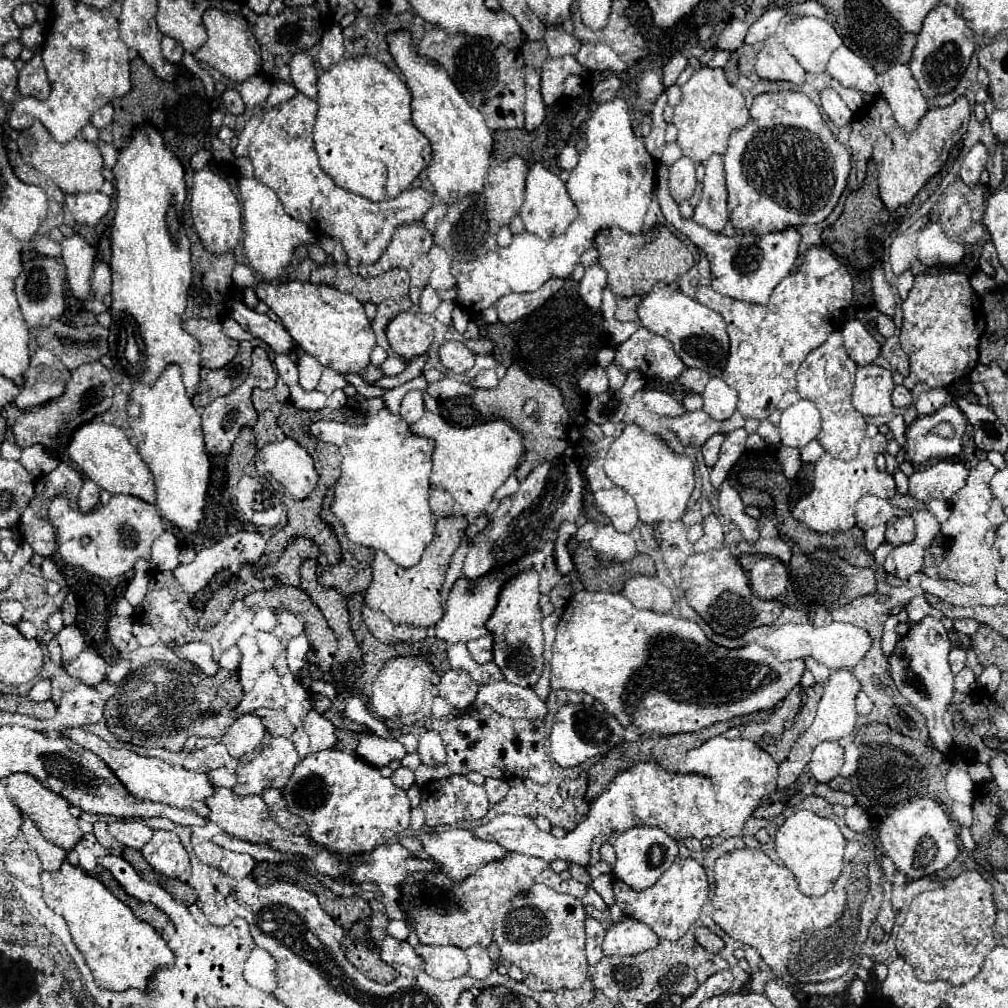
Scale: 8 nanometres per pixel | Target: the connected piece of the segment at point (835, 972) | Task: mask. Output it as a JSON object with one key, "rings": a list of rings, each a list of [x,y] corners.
{"rings":[[[803,801],[793,807],[787,806],[780,815],[772,819],[768,819],[767,820],[768,825],[767,826],[765,825],[765,828],[762,828],[765,829],[765,831],[769,833],[769,837],[771,837],[771,839],[769,839],[769,857],[767,857],[767,855],[765,855],[763,851],[759,851],[759,849],[747,849],[747,847],[745,847],[745,849],[737,849],[737,851],[729,851],[729,853],[721,855],[721,857],[719,857],[717,861],[715,861],[715,865],[713,865],[713,879],[715,879],[715,895],[713,895],[713,899],[711,899],[711,909],[713,909],[713,921],[715,921],[715,923],[717,923],[717,925],[719,925],[719,927],[721,927],[721,929],[723,929],[723,931],[725,931],[725,933],[729,935],[729,937],[733,937],[735,941],[739,941],[739,943],[745,943],[745,945],[751,945],[751,947],[755,947],[755,949],[759,951],[761,959],[763,959],[763,961],[767,963],[767,967],[769,967],[769,969],[771,969],[771,971],[773,971],[773,973],[775,973],[775,975],[777,975],[779,979],[783,979],[785,983],[791,983],[791,985],[795,985],[795,983],[809,983],[809,981],[829,981],[829,979],[837,979],[837,977],[841,977],[843,973],[847,973],[847,971],[851,969],[851,965],[853,965],[853,963],[857,961],[857,955],[859,955],[859,949],[861,949],[863,941],[867,939],[867,933],[869,933],[869,925],[871,925],[871,923],[873,923],[873,919],[877,917],[877,911],[879,911],[879,905],[881,905],[881,899],[883,899],[883,883],[885,883],[885,875],[883,875],[883,871],[881,871],[879,863],[877,863],[877,861],[875,861],[873,857],[869,857],[869,847],[865,847],[865,845],[863,845],[863,843],[859,843],[859,841],[849,841],[849,843],[847,843],[847,849],[845,849],[845,863],[843,863],[843,873],[841,873],[841,877],[839,877],[839,879],[835,881],[833,889],[831,889],[829,893],[821,895],[821,897],[807,897],[807,895],[803,895],[803,893],[801,893],[801,891],[797,889],[797,883],[795,883],[795,875],[793,875],[793,873],[791,873],[791,871],[789,871],[789,869],[787,869],[787,867],[783,865],[783,861],[779,859],[779,855],[777,855],[777,849],[775,849],[775,837],[777,837],[777,831],[779,831],[779,827],[781,827],[781,825],[783,825],[783,823],[785,823],[785,821],[787,821],[787,819],[789,819],[789,817],[791,817],[793,813],[797,813],[797,811],[809,811],[809,809],[799,809],[799,805],[801,805],[801,803],[803,803]]]}

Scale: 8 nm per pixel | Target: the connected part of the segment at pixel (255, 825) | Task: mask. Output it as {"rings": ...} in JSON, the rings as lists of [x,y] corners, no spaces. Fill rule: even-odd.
{"rings":[[[217,787],[213,797],[209,797],[207,805],[211,809],[207,819],[217,823],[225,833],[229,833],[237,839],[245,839],[245,841],[251,841],[251,843],[261,843],[261,845],[273,847],[277,851],[285,851],[285,853],[293,853],[293,855],[309,853],[309,845],[305,845],[305,841],[301,841],[301,837],[289,837],[289,833],[285,833],[285,829],[281,829],[281,825],[273,825],[273,821],[265,821],[265,819],[259,817],[261,811],[267,809],[267,803],[259,795],[239,797],[231,789]]]}

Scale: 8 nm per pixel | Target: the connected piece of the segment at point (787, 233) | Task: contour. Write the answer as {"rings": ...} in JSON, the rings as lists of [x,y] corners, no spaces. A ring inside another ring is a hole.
{"rings":[[[659,165],[657,171],[657,191],[655,191],[661,211],[665,215],[665,221],[679,229],[683,235],[691,239],[699,249],[705,251],[709,263],[711,263],[711,287],[731,299],[739,301],[751,301],[751,303],[767,303],[769,295],[777,287],[777,283],[789,275],[797,253],[799,253],[799,243],[801,235],[795,227],[783,229],[783,231],[773,231],[765,235],[757,233],[745,233],[745,235],[735,235],[727,237],[723,233],[713,233],[711,229],[705,229],[703,225],[697,225],[693,219],[685,219],[679,213],[679,205],[673,201],[669,195],[669,181],[667,181],[667,167]]]}

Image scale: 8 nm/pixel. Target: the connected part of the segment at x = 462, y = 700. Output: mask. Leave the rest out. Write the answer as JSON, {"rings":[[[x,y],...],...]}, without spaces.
{"rings":[[[449,669],[445,675],[441,675],[439,683],[439,695],[447,699],[455,709],[465,709],[473,703],[477,693],[477,683],[471,681],[471,677],[465,671]]]}

